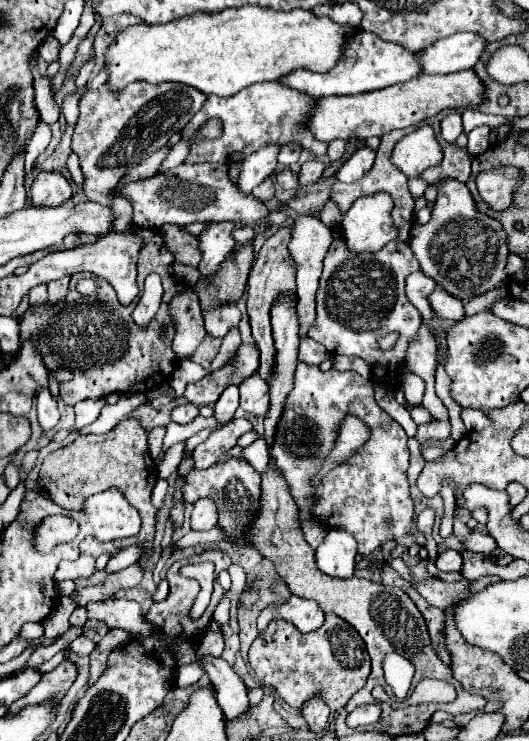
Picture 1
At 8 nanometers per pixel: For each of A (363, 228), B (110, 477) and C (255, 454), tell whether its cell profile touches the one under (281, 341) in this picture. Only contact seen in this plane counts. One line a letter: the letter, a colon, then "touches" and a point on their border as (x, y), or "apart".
A: apart
B: apart
C: touches (265, 441)

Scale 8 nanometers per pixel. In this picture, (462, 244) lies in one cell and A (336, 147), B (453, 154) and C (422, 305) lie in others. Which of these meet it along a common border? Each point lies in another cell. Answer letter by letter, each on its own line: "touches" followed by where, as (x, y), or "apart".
A: apart
B: touches (452, 179)
C: touches (429, 276)

